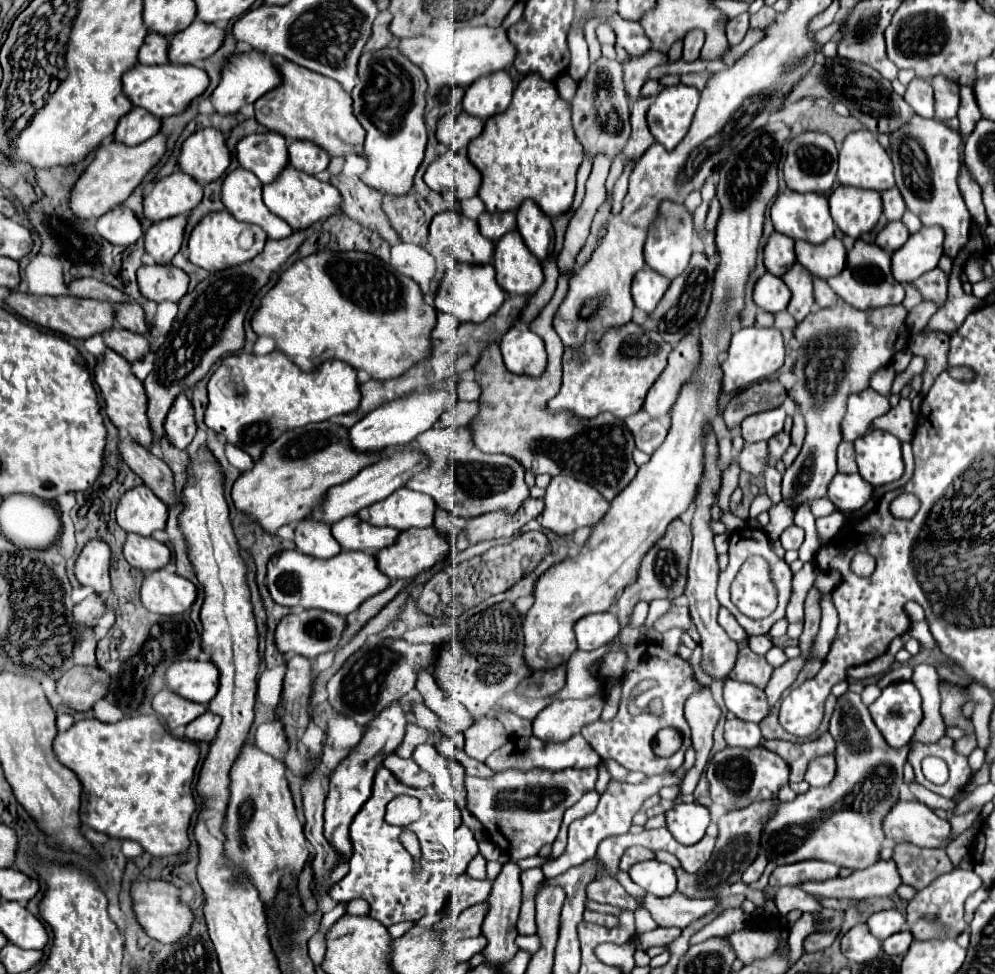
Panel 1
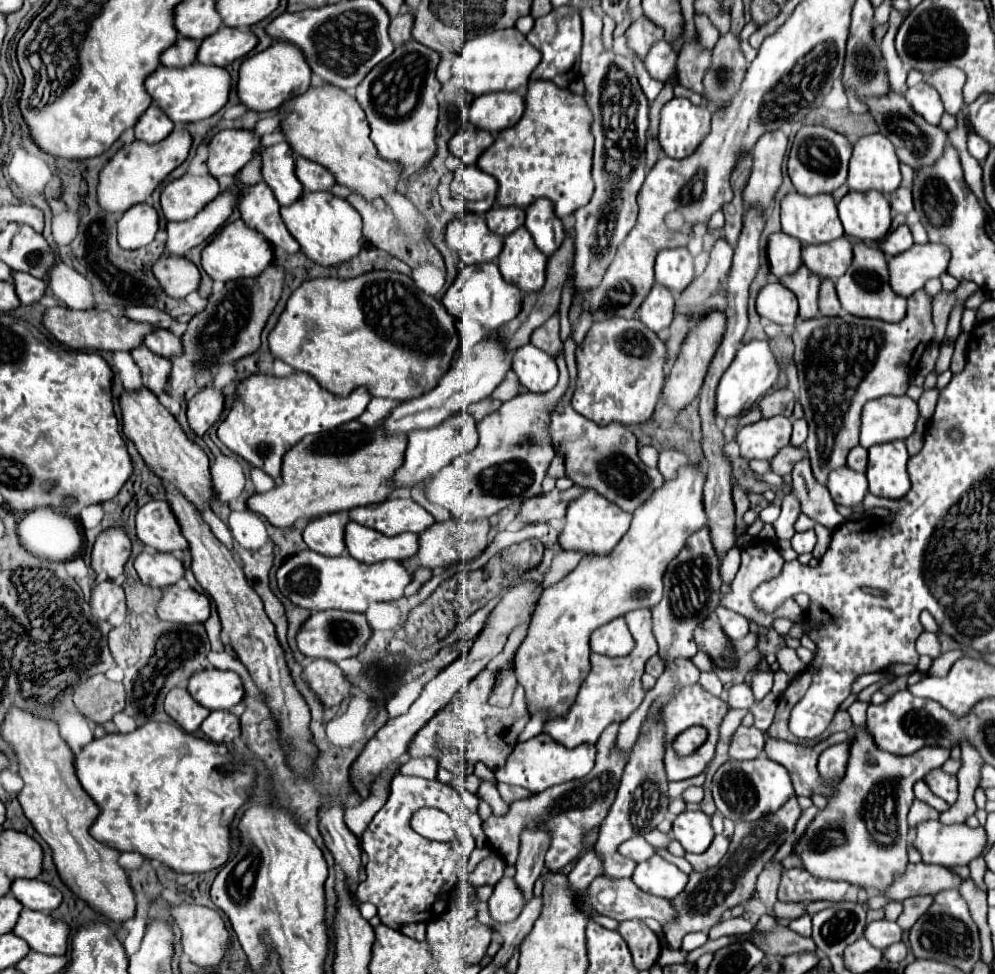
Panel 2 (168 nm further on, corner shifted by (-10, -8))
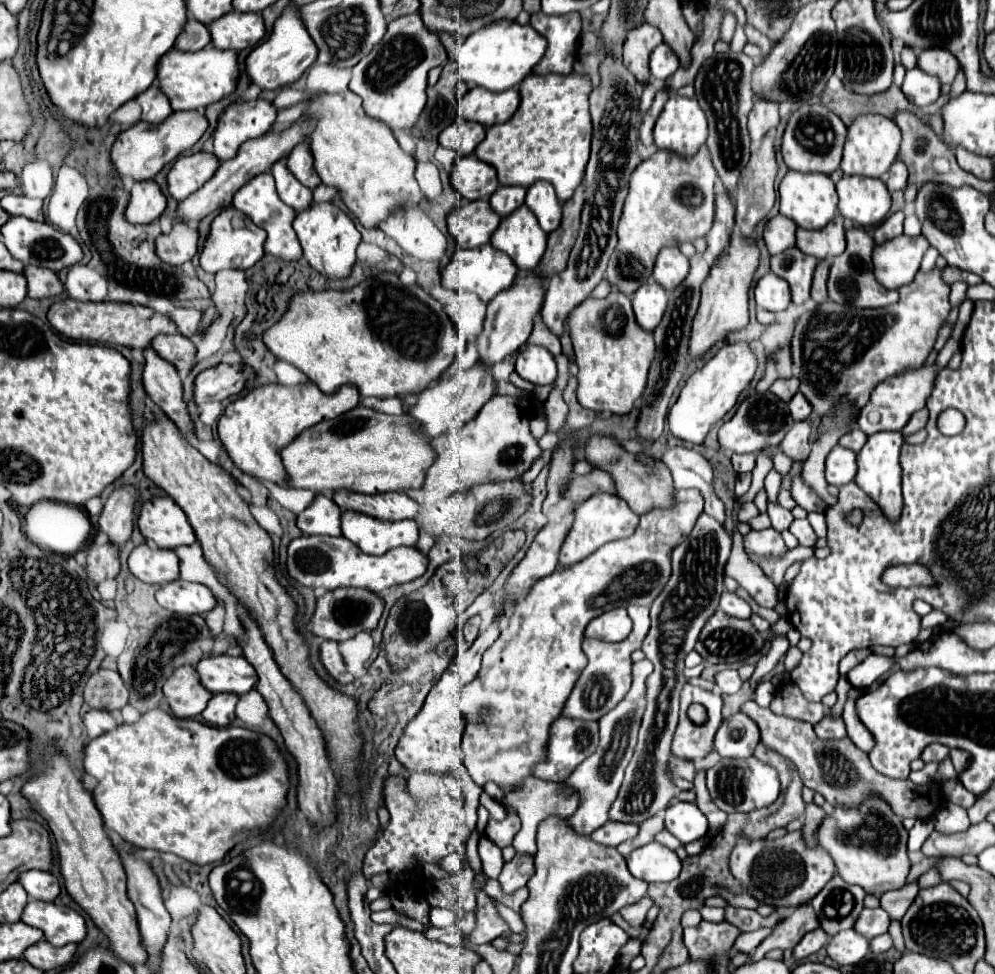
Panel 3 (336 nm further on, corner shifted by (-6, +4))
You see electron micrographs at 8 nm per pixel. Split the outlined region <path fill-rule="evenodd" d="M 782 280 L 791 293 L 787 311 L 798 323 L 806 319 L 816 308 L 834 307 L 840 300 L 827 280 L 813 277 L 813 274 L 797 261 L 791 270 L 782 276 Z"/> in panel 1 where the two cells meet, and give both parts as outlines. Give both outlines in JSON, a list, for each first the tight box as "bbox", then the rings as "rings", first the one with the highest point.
[{"bbox":[784,262,815,322],"rings":[[[799,262],[792,266],[784,276],[784,285],[791,293],[791,300],[788,303],[787,311],[794,317],[796,322],[802,322],[815,311],[815,299],[813,292],[813,274],[801,266]]]},{"bbox":[813,278,840,309],"rings":[[[815,278],[813,292],[817,309],[834,307],[840,300],[836,292],[828,285],[827,280],[823,278]]]}]

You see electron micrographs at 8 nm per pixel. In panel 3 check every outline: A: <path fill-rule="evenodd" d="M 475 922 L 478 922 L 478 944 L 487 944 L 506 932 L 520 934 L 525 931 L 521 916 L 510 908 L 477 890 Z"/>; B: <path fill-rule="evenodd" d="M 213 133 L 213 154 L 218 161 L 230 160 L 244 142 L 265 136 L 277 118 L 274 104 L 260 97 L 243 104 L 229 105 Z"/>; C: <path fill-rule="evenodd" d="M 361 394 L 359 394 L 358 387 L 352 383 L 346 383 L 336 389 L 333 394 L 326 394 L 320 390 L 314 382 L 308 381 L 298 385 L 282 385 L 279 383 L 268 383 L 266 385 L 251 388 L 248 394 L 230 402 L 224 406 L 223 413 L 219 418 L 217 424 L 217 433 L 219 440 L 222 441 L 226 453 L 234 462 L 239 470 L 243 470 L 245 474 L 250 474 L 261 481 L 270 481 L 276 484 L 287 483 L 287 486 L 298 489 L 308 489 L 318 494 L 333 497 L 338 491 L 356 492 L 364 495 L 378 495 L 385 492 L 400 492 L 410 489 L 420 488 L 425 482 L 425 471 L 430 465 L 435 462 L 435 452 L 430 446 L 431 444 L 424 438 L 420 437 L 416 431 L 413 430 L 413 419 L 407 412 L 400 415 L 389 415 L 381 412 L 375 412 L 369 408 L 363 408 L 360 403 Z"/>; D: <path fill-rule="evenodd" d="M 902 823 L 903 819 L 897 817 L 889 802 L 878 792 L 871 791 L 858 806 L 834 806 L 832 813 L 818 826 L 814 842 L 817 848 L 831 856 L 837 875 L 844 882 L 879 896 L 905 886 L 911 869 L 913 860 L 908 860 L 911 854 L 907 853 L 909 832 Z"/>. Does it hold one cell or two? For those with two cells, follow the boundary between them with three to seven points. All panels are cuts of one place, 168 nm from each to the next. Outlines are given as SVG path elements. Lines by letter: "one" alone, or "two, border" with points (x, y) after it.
A: two, border (491, 898), (490, 901), (509, 931)
B: one
C: two, border (360, 404), (335, 417), (306, 427), (279, 451), (287, 482)
D: one

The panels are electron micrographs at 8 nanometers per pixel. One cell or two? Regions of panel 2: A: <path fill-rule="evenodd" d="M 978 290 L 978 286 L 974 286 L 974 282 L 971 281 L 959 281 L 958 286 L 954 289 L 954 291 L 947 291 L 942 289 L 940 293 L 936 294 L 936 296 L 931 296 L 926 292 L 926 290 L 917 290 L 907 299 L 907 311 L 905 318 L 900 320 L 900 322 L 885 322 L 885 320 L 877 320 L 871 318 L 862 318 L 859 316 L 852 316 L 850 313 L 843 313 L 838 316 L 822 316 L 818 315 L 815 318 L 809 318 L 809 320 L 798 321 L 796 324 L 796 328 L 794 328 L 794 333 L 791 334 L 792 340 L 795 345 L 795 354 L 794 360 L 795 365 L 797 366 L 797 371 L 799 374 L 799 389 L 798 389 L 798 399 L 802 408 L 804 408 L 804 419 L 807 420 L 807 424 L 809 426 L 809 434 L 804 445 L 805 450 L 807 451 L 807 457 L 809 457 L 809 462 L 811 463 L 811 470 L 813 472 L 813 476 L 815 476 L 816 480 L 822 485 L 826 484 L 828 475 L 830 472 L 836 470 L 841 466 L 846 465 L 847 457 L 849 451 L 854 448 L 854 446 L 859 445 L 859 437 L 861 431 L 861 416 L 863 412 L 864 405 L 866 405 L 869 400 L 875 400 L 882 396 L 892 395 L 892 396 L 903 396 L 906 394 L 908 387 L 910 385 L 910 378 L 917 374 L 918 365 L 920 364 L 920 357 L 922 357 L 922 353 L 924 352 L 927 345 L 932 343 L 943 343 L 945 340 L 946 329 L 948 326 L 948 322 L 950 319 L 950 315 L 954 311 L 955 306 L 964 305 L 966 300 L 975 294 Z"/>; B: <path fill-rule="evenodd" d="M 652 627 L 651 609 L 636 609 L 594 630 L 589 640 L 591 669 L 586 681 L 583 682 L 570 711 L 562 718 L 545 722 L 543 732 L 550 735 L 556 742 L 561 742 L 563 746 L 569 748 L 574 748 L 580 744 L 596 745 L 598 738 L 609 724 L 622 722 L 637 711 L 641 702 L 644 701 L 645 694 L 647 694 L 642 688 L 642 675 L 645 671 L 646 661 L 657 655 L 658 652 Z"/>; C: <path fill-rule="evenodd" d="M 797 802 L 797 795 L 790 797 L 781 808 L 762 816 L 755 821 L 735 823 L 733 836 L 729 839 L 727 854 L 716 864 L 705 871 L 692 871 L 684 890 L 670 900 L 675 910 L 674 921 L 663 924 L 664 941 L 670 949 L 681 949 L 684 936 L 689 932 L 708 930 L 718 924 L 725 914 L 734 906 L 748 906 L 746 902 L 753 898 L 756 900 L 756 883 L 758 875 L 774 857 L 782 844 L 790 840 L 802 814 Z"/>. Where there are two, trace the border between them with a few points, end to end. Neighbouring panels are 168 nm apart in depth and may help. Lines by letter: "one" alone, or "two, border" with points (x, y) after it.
A: two, border (933, 296), (932, 319), (933, 342)
B: two, border (623, 616), (627, 628), (634, 637), (631, 650), (620, 656), (591, 653)
C: one

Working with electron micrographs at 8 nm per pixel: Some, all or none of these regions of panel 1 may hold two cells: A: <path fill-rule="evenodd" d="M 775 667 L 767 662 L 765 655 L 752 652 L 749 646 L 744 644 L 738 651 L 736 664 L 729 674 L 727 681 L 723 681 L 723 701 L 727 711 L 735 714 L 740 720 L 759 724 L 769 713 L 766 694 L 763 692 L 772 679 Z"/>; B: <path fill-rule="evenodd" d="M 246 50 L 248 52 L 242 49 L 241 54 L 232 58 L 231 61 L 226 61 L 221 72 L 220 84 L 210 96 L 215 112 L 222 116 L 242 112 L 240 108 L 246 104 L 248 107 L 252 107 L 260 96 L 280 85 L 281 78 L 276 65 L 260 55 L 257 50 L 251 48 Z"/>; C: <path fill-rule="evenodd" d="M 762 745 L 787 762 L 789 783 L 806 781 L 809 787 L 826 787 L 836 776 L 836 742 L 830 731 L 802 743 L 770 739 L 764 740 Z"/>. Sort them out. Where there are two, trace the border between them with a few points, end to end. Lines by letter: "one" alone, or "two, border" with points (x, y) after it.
A: two, border (729, 677), (751, 683), (762, 691)
B: one
C: two, border (834, 755), (828, 754), (816, 757), (806, 768), (805, 780)

